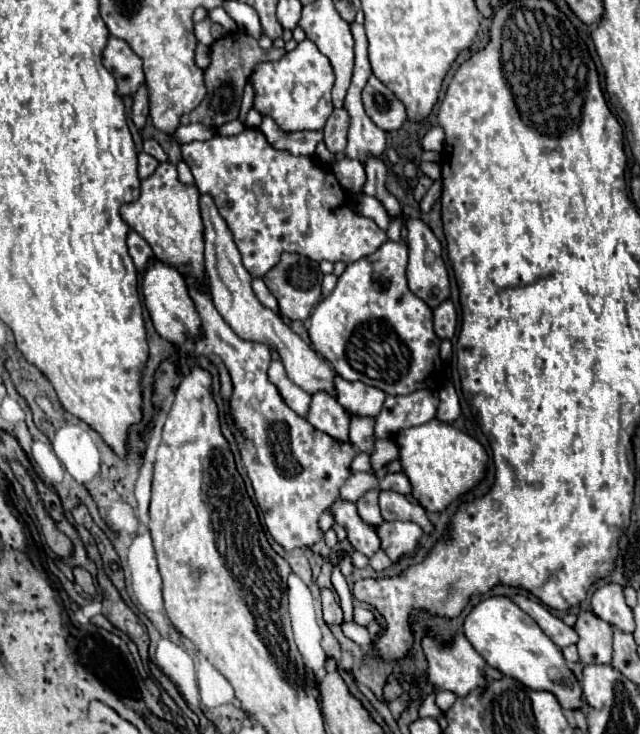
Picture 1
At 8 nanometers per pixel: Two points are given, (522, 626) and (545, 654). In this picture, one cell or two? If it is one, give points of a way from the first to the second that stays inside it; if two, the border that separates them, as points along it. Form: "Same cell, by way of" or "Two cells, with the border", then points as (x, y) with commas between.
Same cell, by way of (536, 637)

